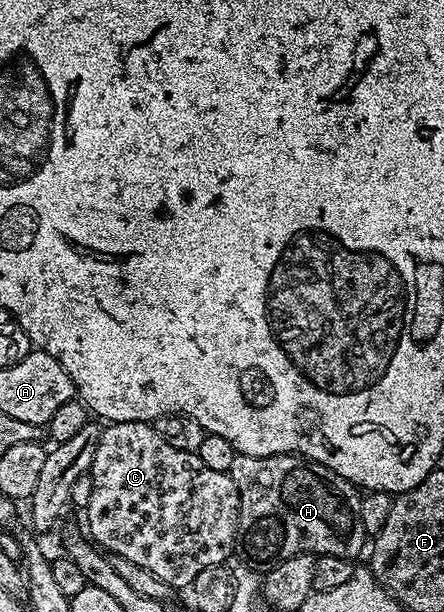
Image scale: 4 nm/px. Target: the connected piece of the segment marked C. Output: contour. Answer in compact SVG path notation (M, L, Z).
M108 423L100 431L95 463L89 474L93 478L93 498L89 498L85 516L90 539L104 553L129 558L129 562L153 570L171 589L190 589L197 574L223 566L235 552L239 495L233 478L221 470L209 470L198 452L169 446L150 423Z

